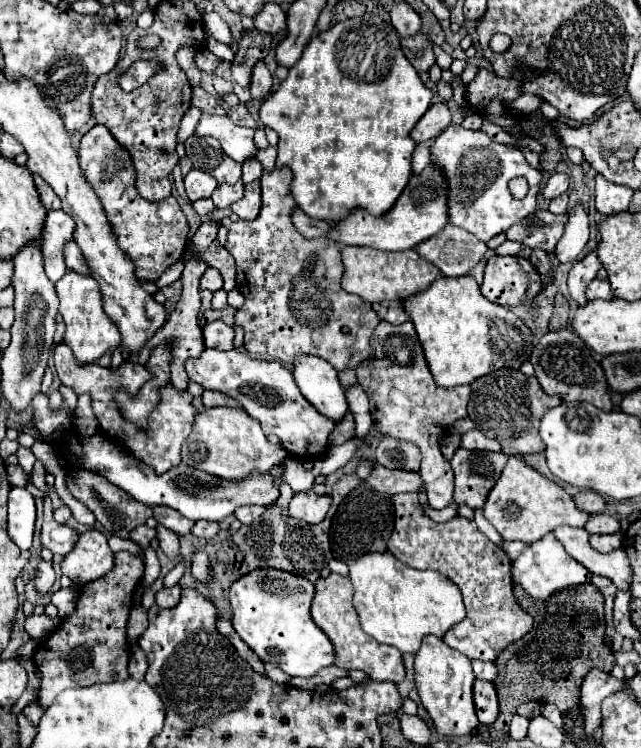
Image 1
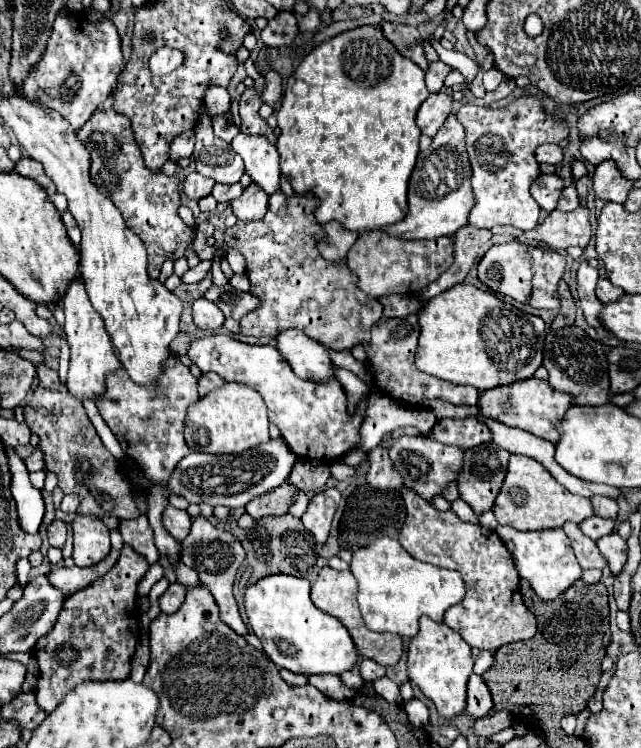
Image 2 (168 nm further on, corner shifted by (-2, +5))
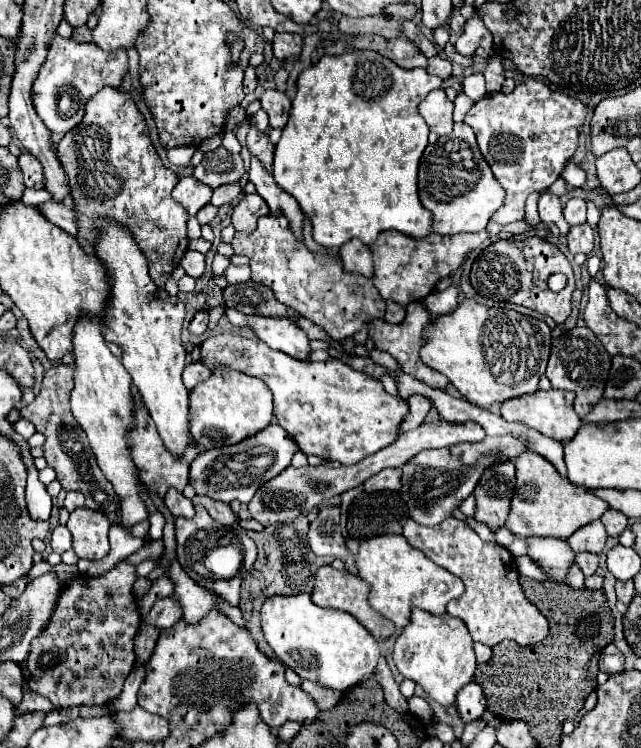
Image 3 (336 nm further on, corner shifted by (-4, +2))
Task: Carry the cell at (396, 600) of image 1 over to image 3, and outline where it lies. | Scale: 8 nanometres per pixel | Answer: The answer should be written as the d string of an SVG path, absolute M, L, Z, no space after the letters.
M385 533L363 539L357 553L357 567L359 577L371 585L369 603L373 603L373 609L391 619L399 629L409 623L411 607L425 609L433 615L443 615L445 605L451 599L457 599L465 589L459 577L435 565L423 551L411 547L403 535Z

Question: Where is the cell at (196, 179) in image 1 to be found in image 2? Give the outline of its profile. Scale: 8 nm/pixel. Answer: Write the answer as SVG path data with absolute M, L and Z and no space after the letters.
M191 172L185 182L183 182L183 192L193 198L193 200L199 200L203 196L209 196L211 194L211 188L213 188L213 180L211 178L205 178L201 176L199 172Z

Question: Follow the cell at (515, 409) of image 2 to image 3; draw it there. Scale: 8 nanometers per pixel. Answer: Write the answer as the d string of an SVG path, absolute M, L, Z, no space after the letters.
M535 391L533 395L525 395L525 397L517 397L513 401L505 401L501 403L501 417L507 421L519 421L551 439L557 441L569 441L575 437L575 433L581 427L581 419L577 417L575 409L573 409L573 393L569 391Z

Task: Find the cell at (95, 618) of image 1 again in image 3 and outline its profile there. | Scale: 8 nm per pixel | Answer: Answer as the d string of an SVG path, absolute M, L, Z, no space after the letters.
M121 561L105 575L99 575L99 577L77 575L75 579L67 583L67 587L61 591L57 599L57 605L51 613L47 627L41 631L37 639L31 641L31 651L25 661L27 671L29 671L27 685L31 691L47 697L57 709L67 709L75 705L77 707L79 705L105 705L121 693L123 681L127 679L129 671L135 665L133 639L141 625L137 601L133 597L135 579L137 579L135 567L129 565L127 561Z

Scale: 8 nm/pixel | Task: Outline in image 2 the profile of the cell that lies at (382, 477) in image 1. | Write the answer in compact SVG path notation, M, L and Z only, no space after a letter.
M386 434L379 446L369 452L371 466L367 472L367 482L377 490L397 490L403 486L399 470L395 470L395 466L389 460L387 447L391 439L392 434Z

